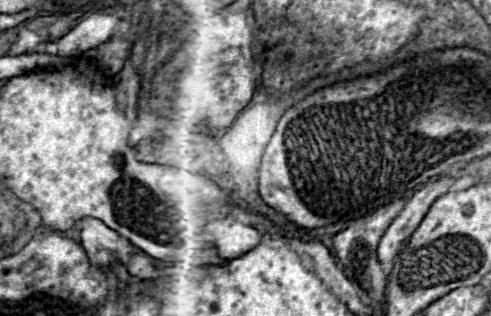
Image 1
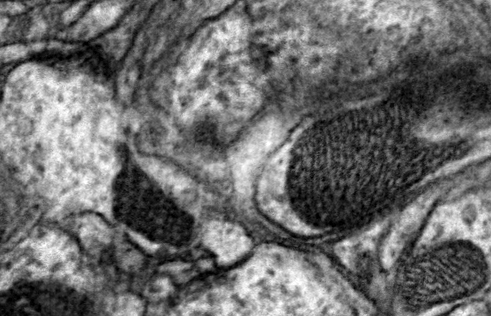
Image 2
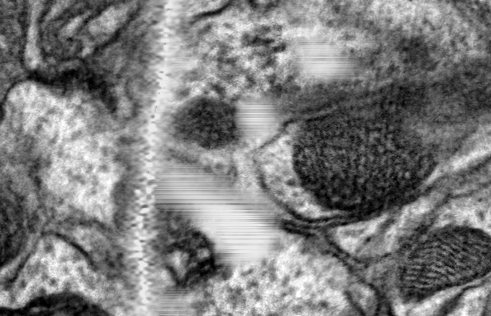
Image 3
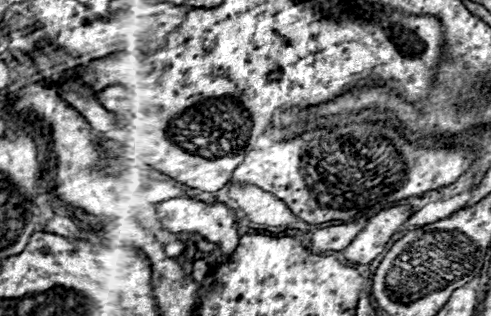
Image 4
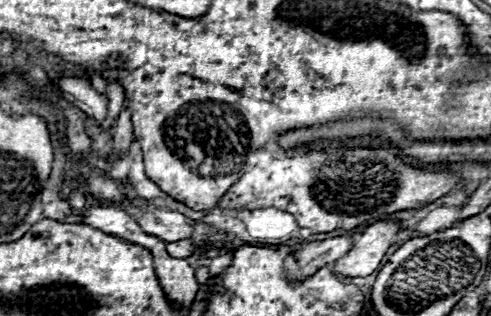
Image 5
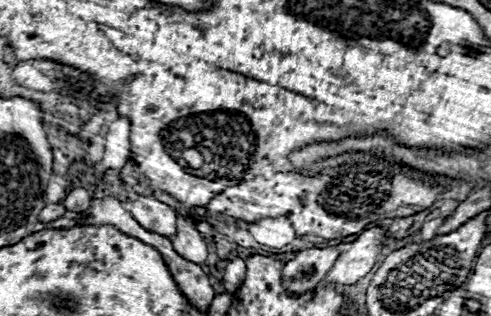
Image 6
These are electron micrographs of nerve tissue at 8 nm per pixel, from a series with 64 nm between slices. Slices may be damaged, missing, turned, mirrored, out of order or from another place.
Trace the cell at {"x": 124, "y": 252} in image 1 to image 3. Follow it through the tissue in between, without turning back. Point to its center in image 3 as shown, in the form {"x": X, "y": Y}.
{"x": 90, "y": 239}

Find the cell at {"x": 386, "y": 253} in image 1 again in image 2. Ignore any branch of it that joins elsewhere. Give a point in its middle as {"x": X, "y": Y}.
{"x": 402, "y": 232}

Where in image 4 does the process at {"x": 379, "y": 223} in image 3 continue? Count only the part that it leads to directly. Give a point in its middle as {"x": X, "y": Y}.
{"x": 338, "y": 238}

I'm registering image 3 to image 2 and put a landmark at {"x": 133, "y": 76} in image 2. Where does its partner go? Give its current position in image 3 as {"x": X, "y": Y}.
{"x": 132, "y": 88}

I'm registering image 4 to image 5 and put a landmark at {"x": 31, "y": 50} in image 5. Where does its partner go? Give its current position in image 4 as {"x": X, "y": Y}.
{"x": 29, "y": 54}

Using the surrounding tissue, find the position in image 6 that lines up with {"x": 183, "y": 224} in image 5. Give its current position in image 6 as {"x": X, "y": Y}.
{"x": 179, "y": 221}

